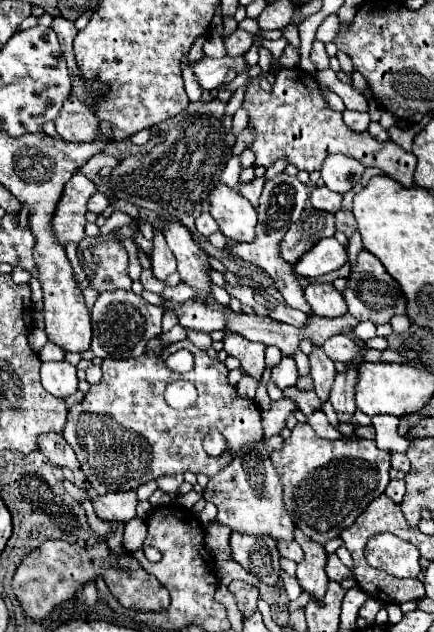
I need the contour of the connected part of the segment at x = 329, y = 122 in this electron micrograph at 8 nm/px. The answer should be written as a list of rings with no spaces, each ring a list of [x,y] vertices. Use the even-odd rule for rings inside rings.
[[[278,68],[274,72],[276,82],[270,92],[264,92],[258,86],[258,78],[246,90],[242,108],[250,114],[250,124],[256,132],[256,142],[250,146],[256,152],[256,166],[272,166],[278,158],[286,158],[298,170],[314,172],[320,170],[324,158],[328,154],[346,154],[360,160],[364,166],[374,166],[384,170],[390,178],[400,182],[402,186],[414,186],[414,170],[416,170],[416,156],[406,152],[392,140],[378,142],[368,132],[354,132],[342,122],[342,114],[334,112],[322,96],[316,78],[308,72],[298,72]],[[312,90],[318,90],[318,104],[312,98]]]

